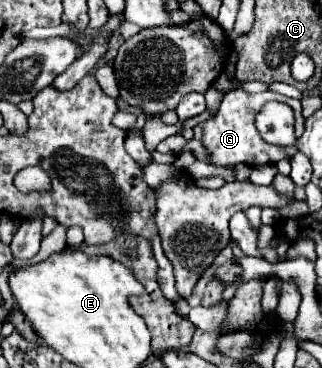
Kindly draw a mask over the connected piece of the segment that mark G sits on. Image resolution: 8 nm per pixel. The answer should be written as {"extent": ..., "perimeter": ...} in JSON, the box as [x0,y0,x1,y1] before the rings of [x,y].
{"extent":[194,89,304,167],"perimeter":[[[232,89],[224,95],[222,99],[222,105],[218,109],[218,113],[196,125],[194,127],[194,137],[198,141],[204,143],[204,147],[208,147],[210,155],[212,155],[212,165],[228,165],[228,163],[244,163],[244,165],[250,165],[250,167],[256,167],[256,165],[266,165],[266,163],[276,163],[280,159],[286,159],[286,157],[292,157],[298,149],[296,147],[278,147],[278,145],[270,145],[266,143],[258,129],[256,129],[256,123],[254,123],[254,115],[262,109],[264,103],[268,101],[282,101],[286,105],[290,105],[294,111],[295,116],[295,135],[302,135],[304,131],[304,117],[302,117],[302,107],[300,107],[300,101],[298,99],[292,99],[292,97],[286,97],[286,95],[280,95],[280,93],[272,93],[272,91],[262,91],[262,93],[244,93],[242,89]]]}

